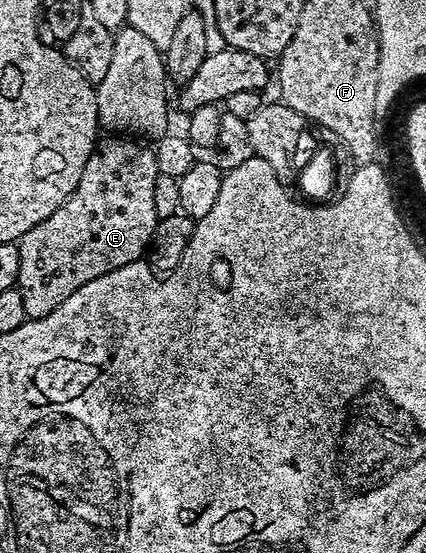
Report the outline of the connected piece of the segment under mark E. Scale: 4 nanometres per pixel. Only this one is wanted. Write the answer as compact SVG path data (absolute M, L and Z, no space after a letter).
M128 136L104 137L92 149L90 160L86 160L86 168L82 168L82 180L78 180L76 191L49 218L42 220L42 224L34 224L30 232L18 239L20 267L16 286L29 319L54 312L54 308L70 300L82 284L98 280L98 276L106 276L106 272L114 272L131 262L141 261L152 244L158 221L154 212L154 180L160 175L153 147Z

